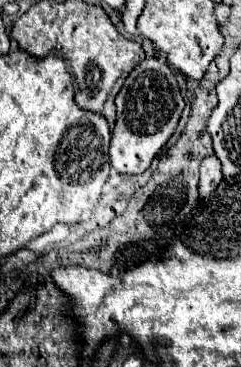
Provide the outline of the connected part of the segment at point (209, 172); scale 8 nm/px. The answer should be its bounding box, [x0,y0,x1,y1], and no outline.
[200,154,222,198]

